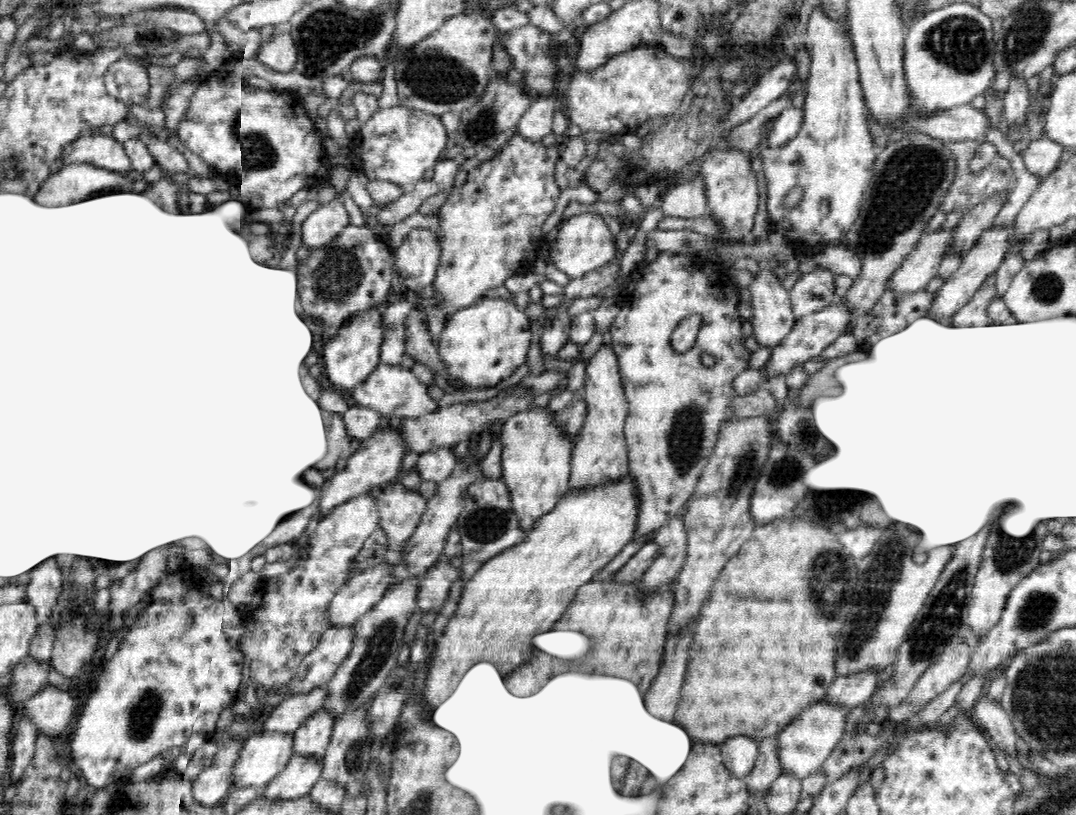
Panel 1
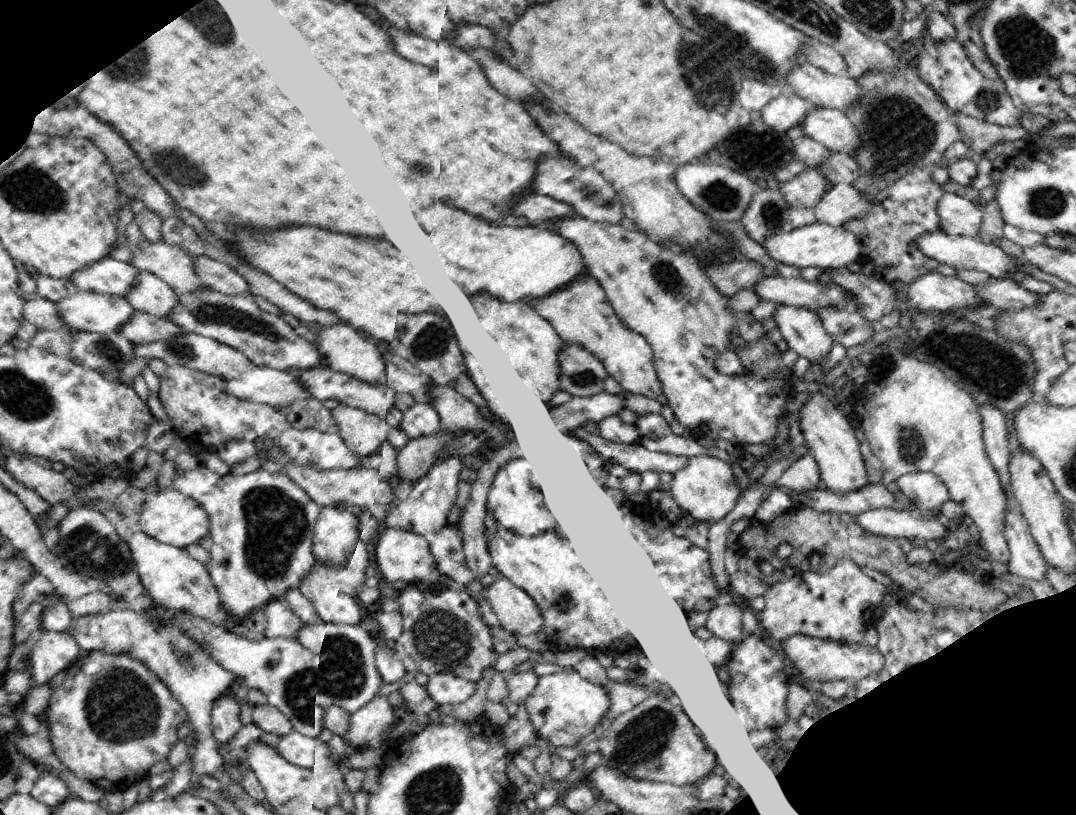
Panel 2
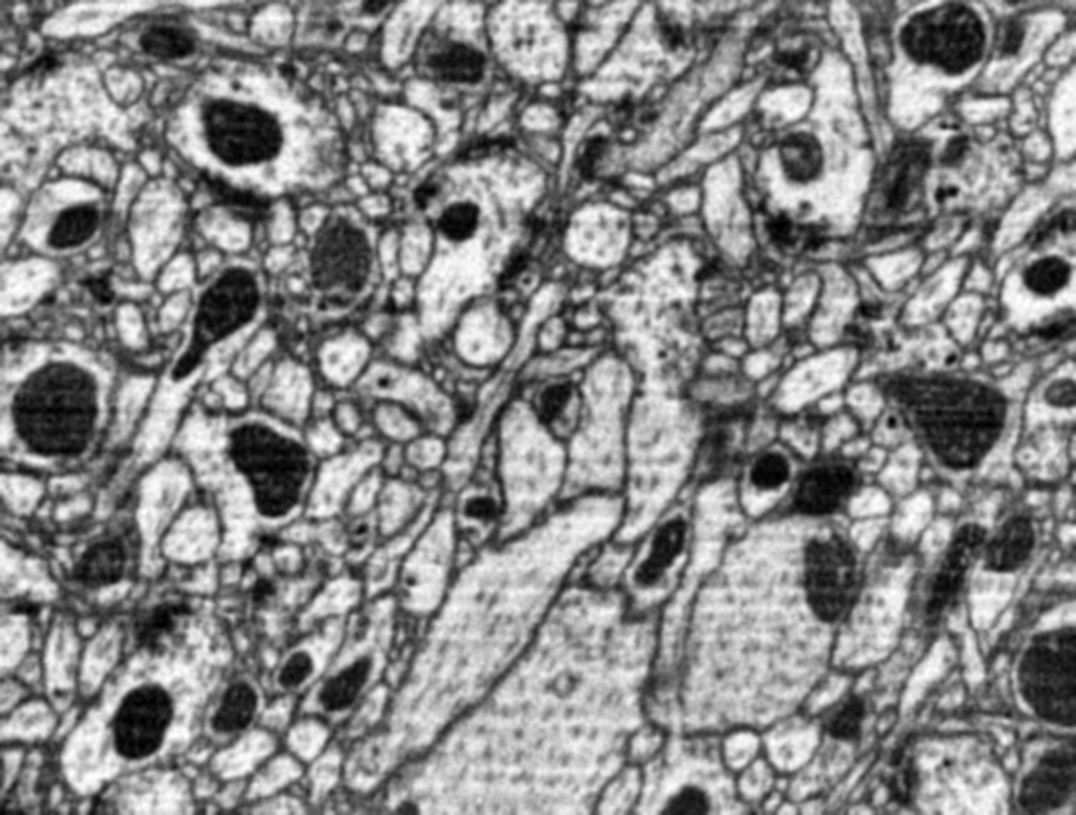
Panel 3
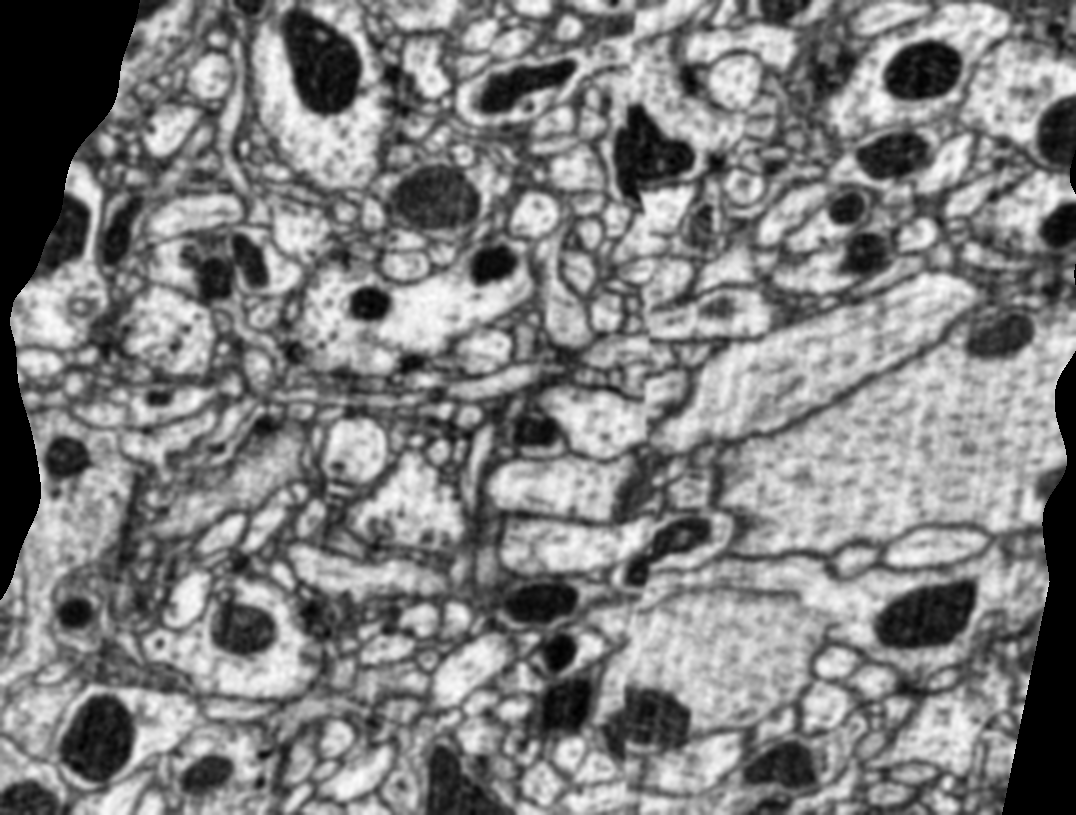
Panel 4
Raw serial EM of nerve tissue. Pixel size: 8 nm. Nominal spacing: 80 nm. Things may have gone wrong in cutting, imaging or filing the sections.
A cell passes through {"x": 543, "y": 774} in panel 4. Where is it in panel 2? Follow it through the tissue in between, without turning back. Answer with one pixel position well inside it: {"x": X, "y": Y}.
{"x": 832, "y": 129}

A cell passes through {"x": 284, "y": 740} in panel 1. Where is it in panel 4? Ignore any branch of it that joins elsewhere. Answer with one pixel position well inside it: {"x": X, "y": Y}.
{"x": 945, "y": 171}

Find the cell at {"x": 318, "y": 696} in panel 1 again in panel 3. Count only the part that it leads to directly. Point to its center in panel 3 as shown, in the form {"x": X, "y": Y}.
{"x": 279, "y": 714}

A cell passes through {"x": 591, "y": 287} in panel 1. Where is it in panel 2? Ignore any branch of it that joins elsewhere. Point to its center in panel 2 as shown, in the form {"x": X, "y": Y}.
{"x": 637, "y": 458}

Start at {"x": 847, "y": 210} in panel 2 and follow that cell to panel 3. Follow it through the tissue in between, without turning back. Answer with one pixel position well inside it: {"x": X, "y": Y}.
{"x": 864, "y": 400}

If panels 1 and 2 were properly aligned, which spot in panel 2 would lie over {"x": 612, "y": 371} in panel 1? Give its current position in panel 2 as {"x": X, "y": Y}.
{"x": 649, "y": 377}

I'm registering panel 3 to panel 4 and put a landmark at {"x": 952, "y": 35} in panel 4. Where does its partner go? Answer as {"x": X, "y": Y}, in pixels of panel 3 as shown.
{"x": 100, "y": 741}

